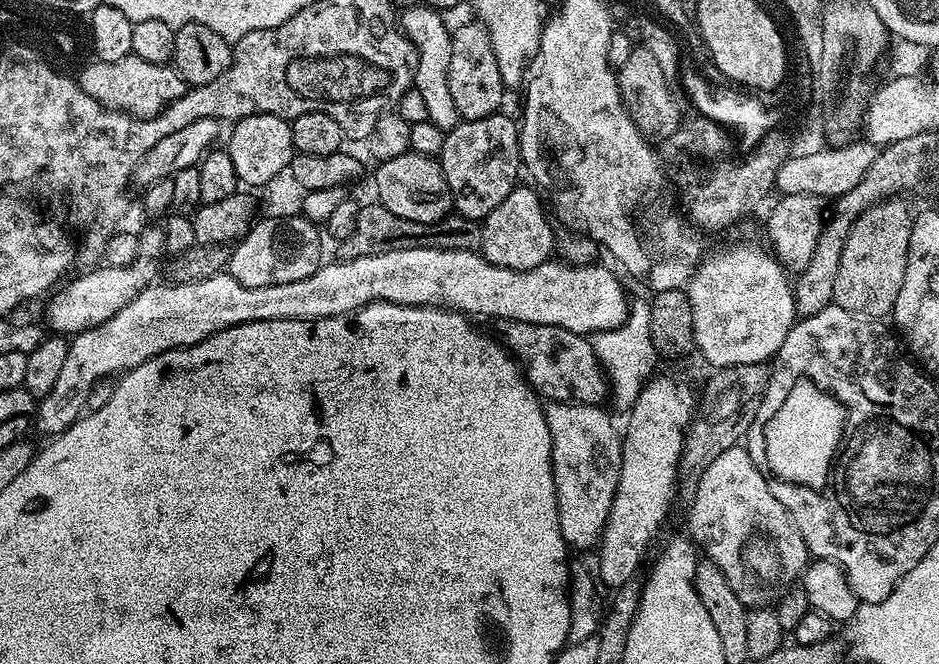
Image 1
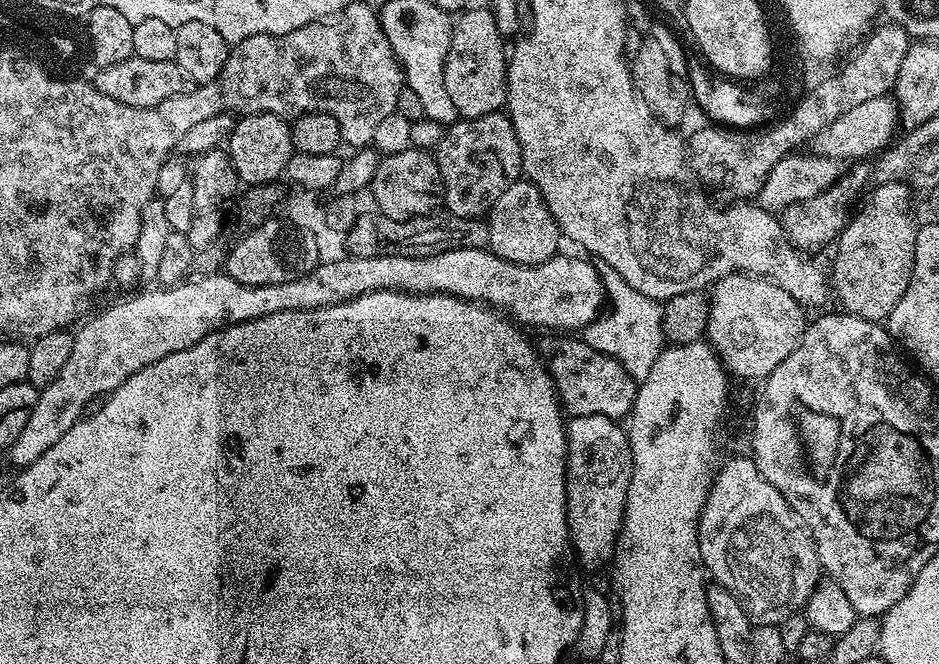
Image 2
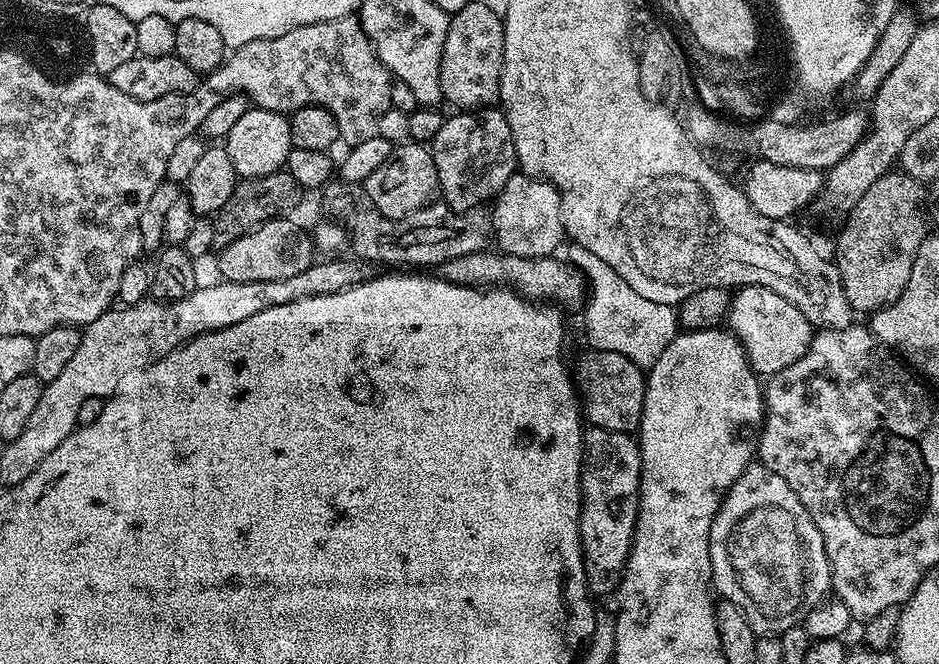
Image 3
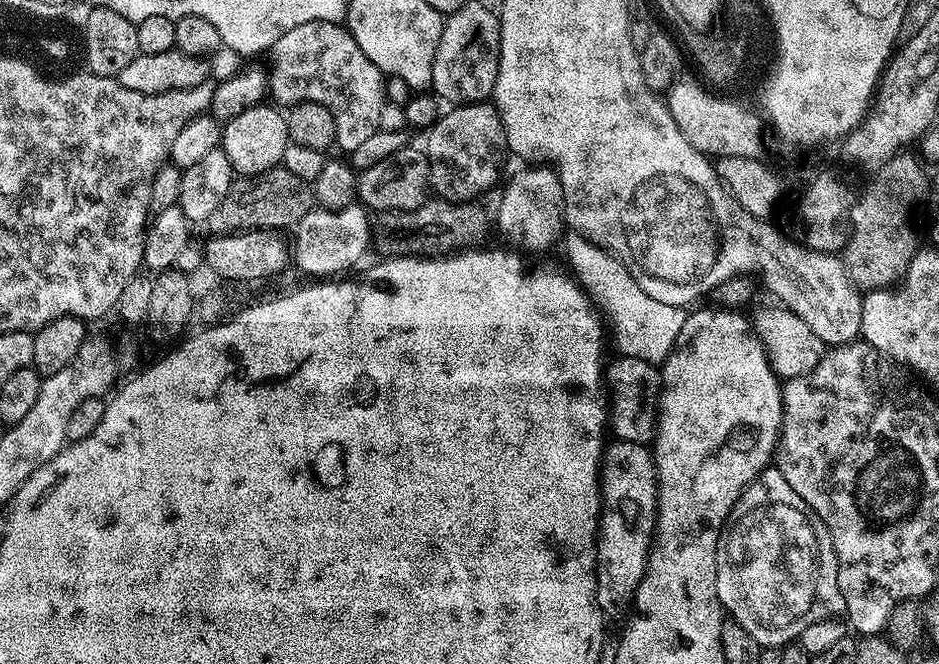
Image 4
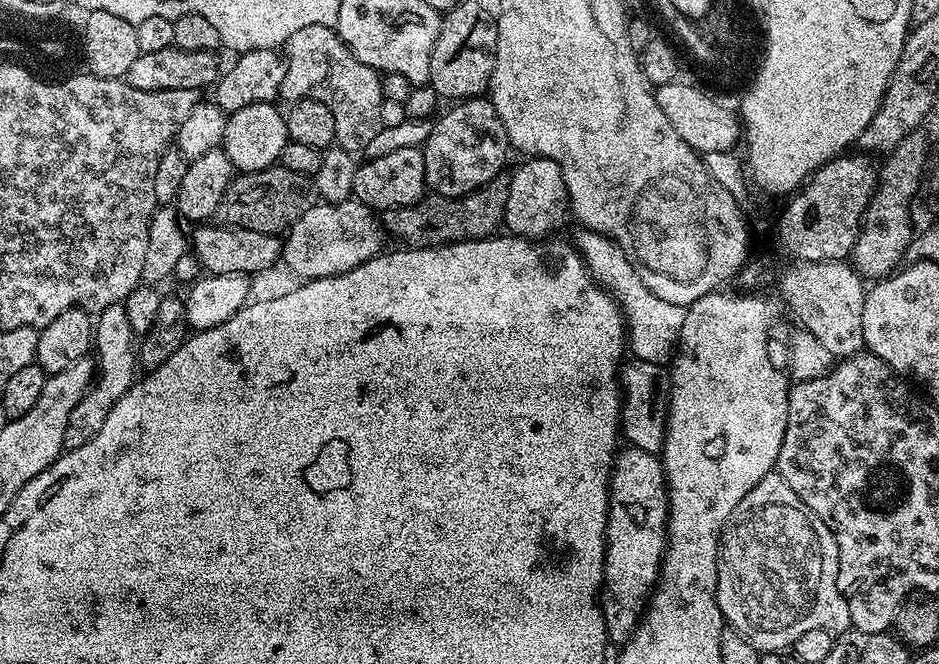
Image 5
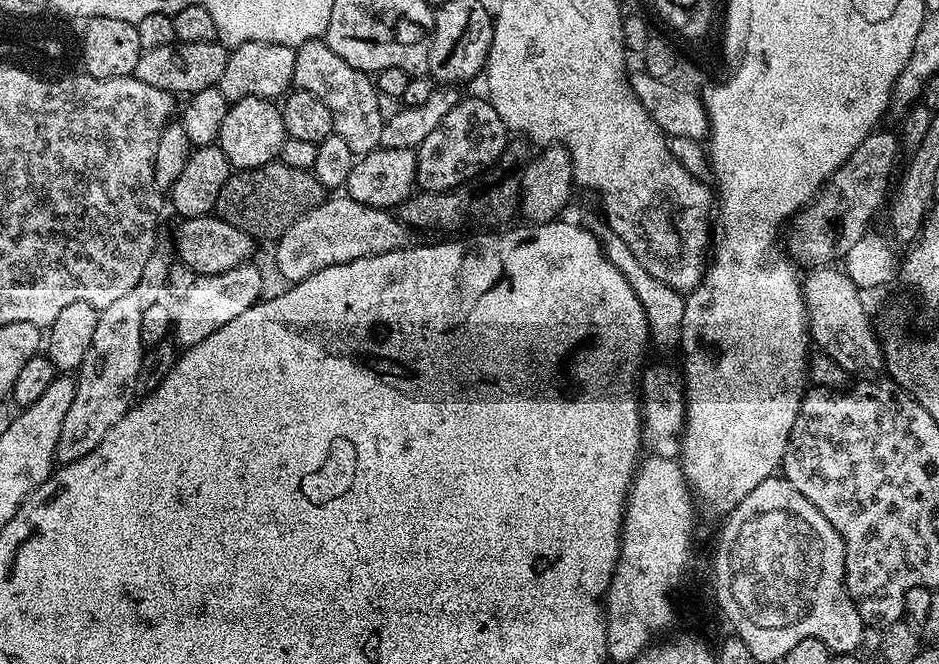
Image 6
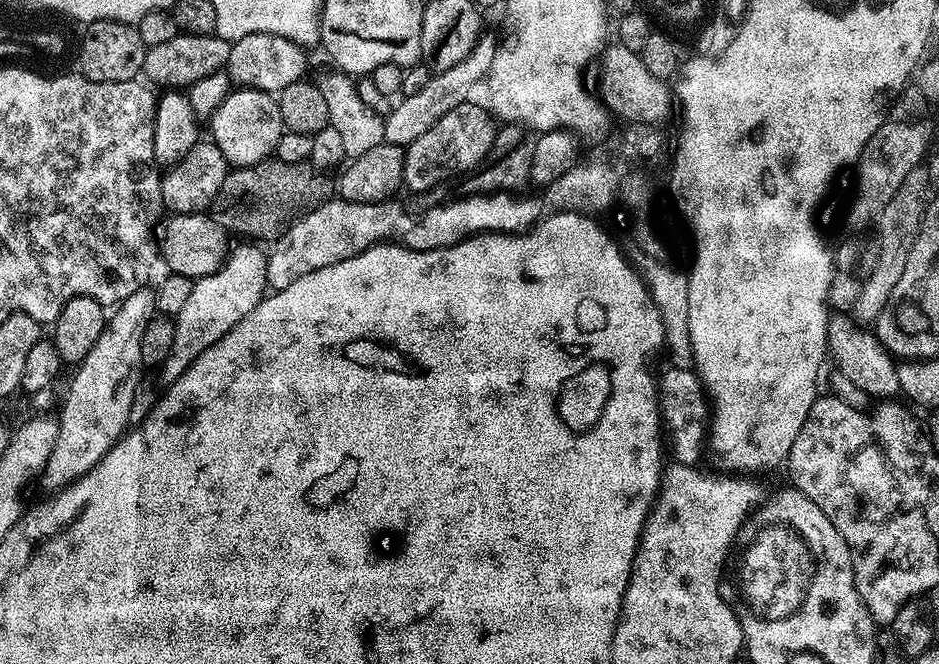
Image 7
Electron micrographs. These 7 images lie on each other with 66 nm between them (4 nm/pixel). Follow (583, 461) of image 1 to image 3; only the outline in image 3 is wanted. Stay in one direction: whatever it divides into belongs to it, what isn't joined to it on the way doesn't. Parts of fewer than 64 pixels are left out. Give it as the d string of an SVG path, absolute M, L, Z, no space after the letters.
M589 427L584 434L584 463L580 465L580 544L584 547L584 569L588 591L599 598L607 592L615 593L624 574L632 539L636 533L636 519L640 509L640 446L629 433L608 432L604 428Z

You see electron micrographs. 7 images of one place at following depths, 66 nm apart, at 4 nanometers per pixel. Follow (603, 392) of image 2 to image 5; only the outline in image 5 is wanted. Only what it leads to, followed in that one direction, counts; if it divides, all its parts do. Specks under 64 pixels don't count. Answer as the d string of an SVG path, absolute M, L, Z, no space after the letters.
M629 359L618 373L622 399L620 402L620 426L622 436L629 445L647 452L659 453L664 446L664 435L668 429L668 398L670 376L654 361Z

